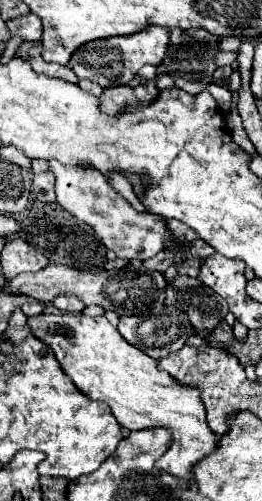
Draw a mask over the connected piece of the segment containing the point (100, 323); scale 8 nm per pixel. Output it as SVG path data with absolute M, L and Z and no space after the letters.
M39 314L39 316L31 316L27 320L27 324L39 340L43 340L45 344L49 344L55 350L55 356L57 356L63 372L73 380L73 384L85 396L107 402L113 410L113 416L117 418L117 422L123 428L129 428L129 430L167 428L171 432L173 442L167 452L155 462L155 467L167 474L173 474L177 478L193 480L193 466L199 460L203 460L205 456L209 456L209 452L213 452L213 448L217 448L217 442L219 442L217 434L213 434L211 428L207 426L205 406L203 406L199 388L179 384L177 380L173 380L173 376L159 370L157 360L153 360L145 352L137 350L135 346L131 346L127 340L123 340L123 336L117 332L117 328L105 316L91 318L85 314Z

